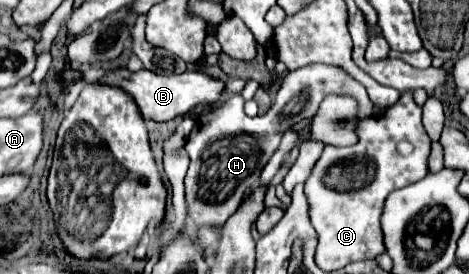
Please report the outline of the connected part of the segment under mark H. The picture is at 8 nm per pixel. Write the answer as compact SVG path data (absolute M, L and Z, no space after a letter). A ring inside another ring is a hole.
M307 64L281 78L277 100L265 116L249 118L243 112L243 98L233 94L213 108L205 110L191 130L185 144L185 152L191 158L185 176L185 196L189 220L195 226L217 226L221 228L227 218L239 208L243 192L259 182L259 174L271 154L277 150L283 132L287 132L297 122L309 122L319 104L329 94L353 96L357 100L357 118L369 118L373 114L373 102L369 100L365 88L351 78L343 68L331 64Z

